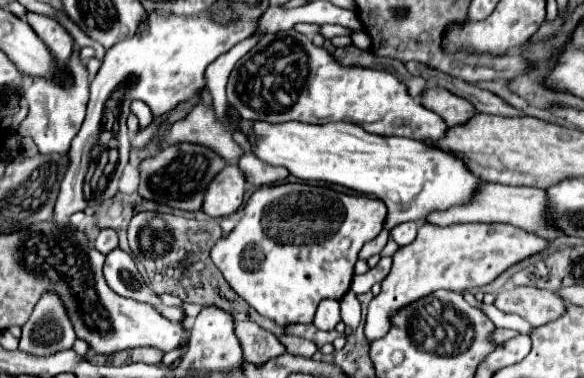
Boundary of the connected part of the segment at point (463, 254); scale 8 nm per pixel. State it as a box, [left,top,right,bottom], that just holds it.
[364,224,548,344]

